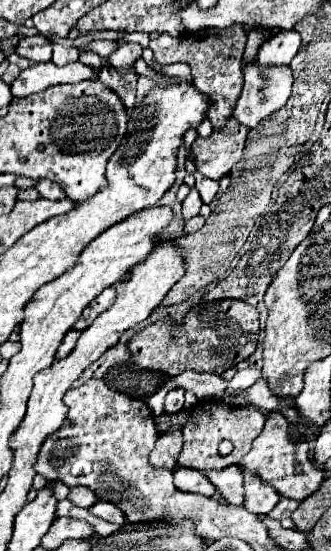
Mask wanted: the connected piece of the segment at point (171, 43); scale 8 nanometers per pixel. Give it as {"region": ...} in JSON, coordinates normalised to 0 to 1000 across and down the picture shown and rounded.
{"region":[[[701,44],[683,54],[622,54],[586,65],[514,65],[489,58],[459,73],[465,113],[477,120],[508,120],[526,113],[562,113],[580,123],[580,152],[598,167],[634,178],[628,214],[647,232],[671,232],[677,218],[701,207],[701,189],[713,189],[731,160],[731,98],[743,83],[743,54],[725,44]]]}

